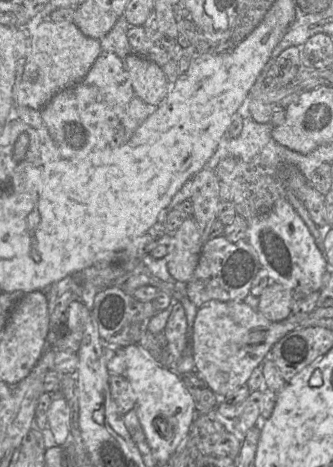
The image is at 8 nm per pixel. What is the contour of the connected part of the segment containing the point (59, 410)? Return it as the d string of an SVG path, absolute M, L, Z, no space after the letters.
M51 393L53 401L48 409L48 430L39 430L43 437L46 449L62 446L70 436L71 411L62 393Z

